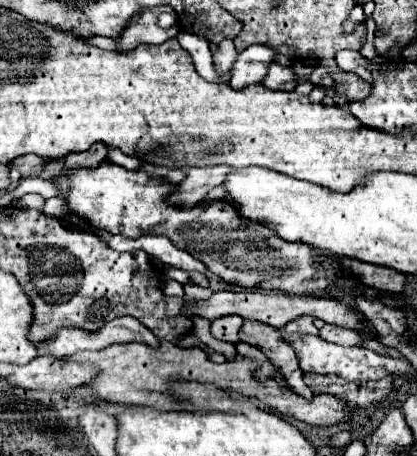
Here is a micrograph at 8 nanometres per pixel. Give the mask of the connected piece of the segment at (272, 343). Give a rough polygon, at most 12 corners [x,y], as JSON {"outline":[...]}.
{"outline":[[245,321],[241,341],[261,349],[297,395],[313,397],[279,329]]}

